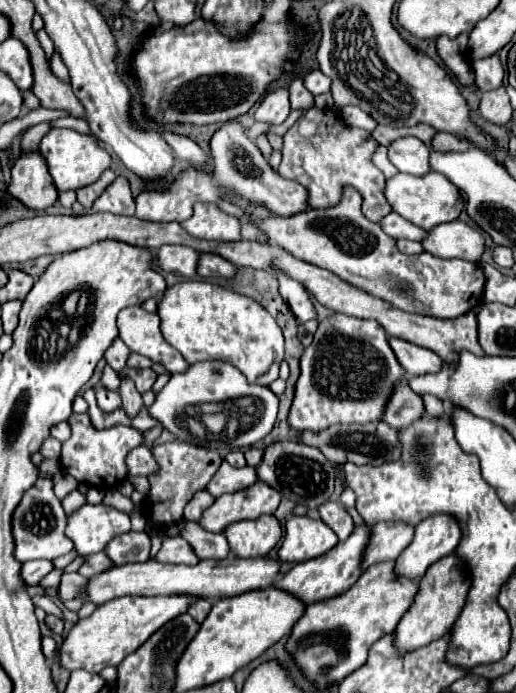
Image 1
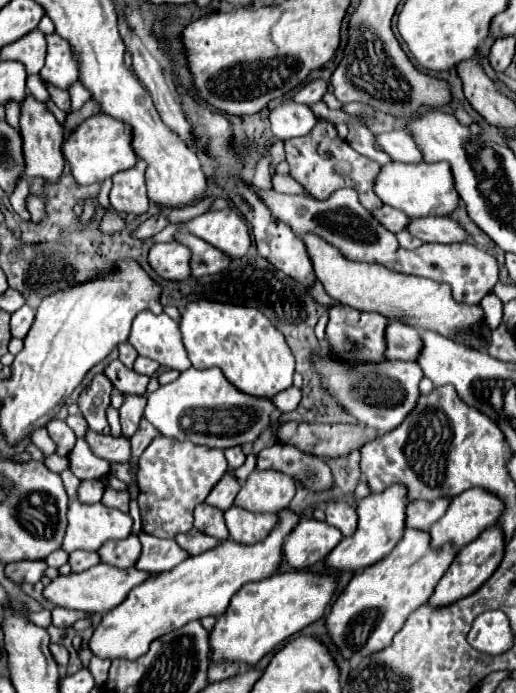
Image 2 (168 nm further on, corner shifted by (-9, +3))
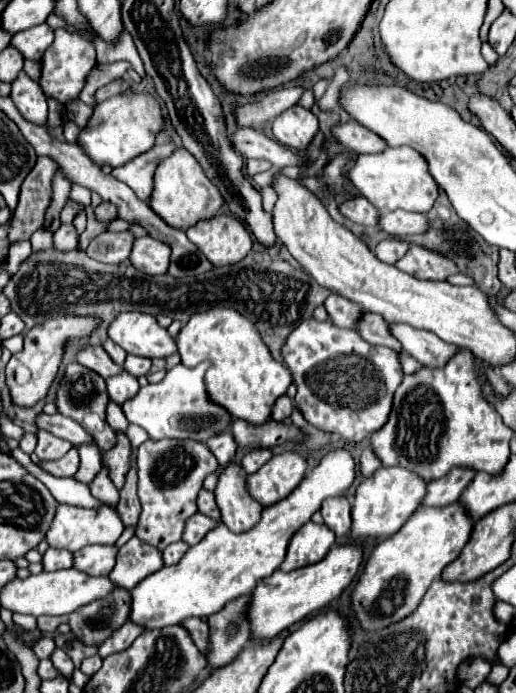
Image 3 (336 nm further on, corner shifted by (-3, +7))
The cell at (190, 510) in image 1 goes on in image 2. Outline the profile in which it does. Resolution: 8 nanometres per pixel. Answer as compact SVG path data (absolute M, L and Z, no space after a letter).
M200 503L194 511L194 527L206 535L228 539L228 529L224 525L224 509L216 509L210 503Z

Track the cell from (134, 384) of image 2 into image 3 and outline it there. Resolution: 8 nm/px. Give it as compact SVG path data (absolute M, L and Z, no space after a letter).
M84 347L76 353L76 361L92 371L96 371L98 375L102 375L104 379L108 379L110 375L114 375L118 369L122 369L120 365L114 365L114 361L110 361L110 357L104 353L102 347Z

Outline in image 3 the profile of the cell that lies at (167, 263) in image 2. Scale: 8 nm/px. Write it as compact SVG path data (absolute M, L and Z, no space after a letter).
M136 237L130 251L130 263L148 275L164 275L170 263L170 247L152 237Z

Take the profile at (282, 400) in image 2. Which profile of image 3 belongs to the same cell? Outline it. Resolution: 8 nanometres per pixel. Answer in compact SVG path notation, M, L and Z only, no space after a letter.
M288 395L280 397L274 405L274 413L272 413L272 419L276 421L286 421L288 417L292 415L292 399Z

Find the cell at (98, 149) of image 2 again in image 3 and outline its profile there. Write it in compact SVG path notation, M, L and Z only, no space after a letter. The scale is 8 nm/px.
M128 91L128 93L102 101L94 109L94 115L90 117L86 129L80 131L80 147L98 165L108 163L112 167L118 167L118 165L124 165L126 161L146 153L148 149L152 149L156 143L156 137L162 133L162 129L164 129L164 115L162 115L162 109L160 109L160 103L156 101L156 97Z

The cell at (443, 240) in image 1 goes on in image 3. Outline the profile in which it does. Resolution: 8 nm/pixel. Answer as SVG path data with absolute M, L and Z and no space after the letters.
M390 211L390 213L380 213L378 227L390 237L406 237L406 235L424 233L428 227L428 219L420 213Z

